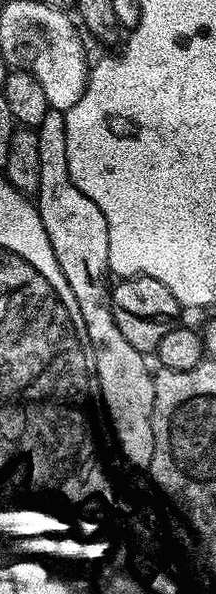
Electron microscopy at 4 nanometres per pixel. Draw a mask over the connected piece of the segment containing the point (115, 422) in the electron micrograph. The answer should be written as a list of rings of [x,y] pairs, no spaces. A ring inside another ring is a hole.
[[[49,109],[46,120],[36,130],[38,136],[38,172],[40,186],[34,195],[34,205],[50,236],[58,268],[78,300],[82,321],[86,324],[86,336],[92,341],[92,351],[96,361],[96,385],[98,398],[104,402],[112,434],[120,454],[140,472],[147,471],[154,456],[154,436],[152,435],[152,409],[154,408],[154,374],[146,363],[145,355],[129,344],[122,336],[112,311],[112,292],[108,268],[108,229],[102,208],[90,200],[74,184],[70,176],[70,164],[66,160],[66,124],[64,111]]]

